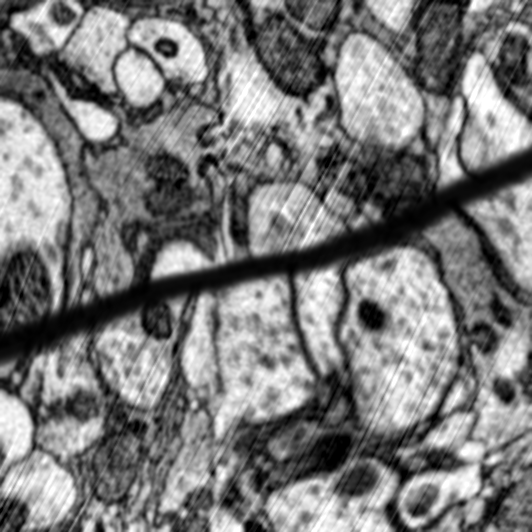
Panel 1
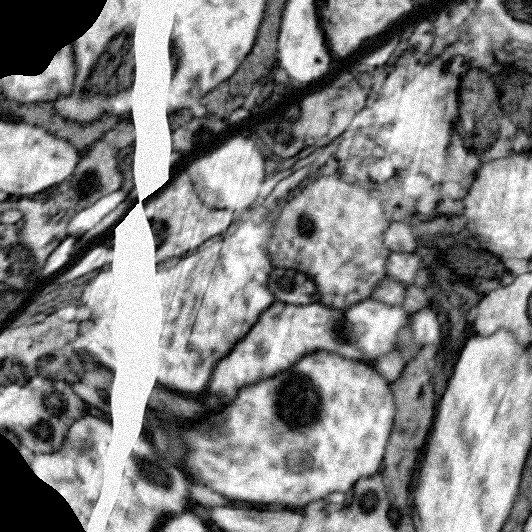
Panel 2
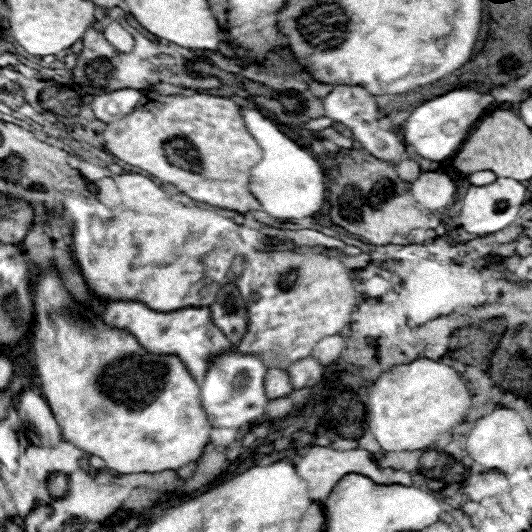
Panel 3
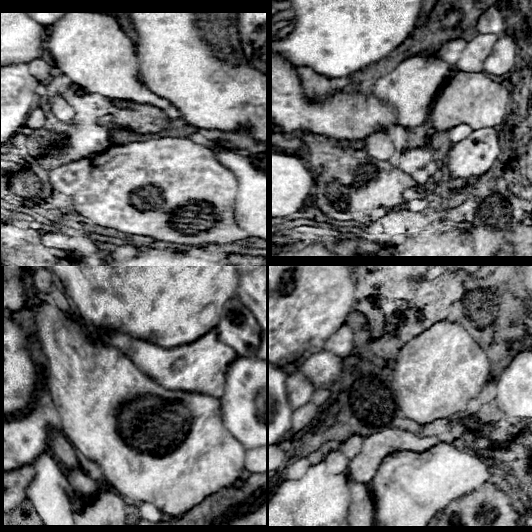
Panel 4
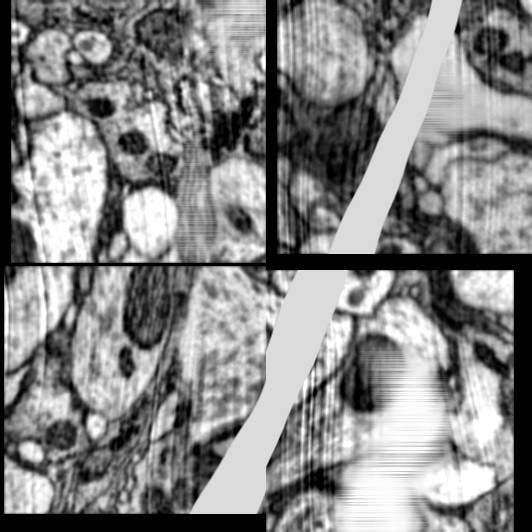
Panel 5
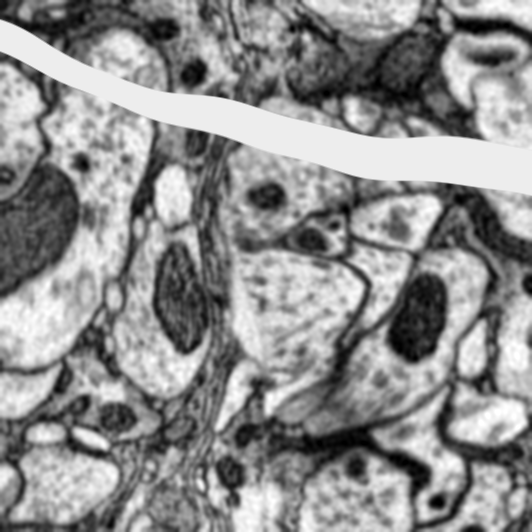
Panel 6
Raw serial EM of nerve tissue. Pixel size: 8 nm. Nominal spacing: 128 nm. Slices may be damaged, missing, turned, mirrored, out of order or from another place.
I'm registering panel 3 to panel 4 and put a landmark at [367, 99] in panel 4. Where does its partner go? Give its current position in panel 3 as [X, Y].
[407, 120]

